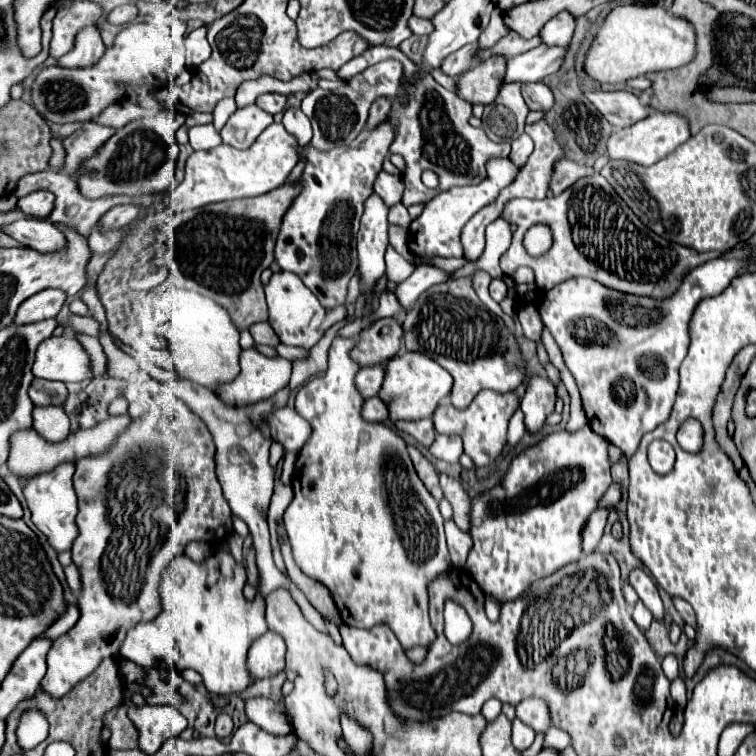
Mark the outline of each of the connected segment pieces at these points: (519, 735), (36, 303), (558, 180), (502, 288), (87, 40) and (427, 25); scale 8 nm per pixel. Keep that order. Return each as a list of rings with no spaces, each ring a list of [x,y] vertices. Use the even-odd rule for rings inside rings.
[[[512,720],[512,744],[518,748],[518,750],[526,750],[530,748],[530,744],[534,742],[534,736],[536,732],[532,732],[528,728],[528,724],[520,724],[520,720]]]
[[[46,288],[44,292],[38,292],[36,296],[30,296],[18,308],[14,324],[32,324],[36,320],[54,318],[62,310],[66,298],[68,296],[64,292],[60,292],[60,288]]]
[[[562,158],[554,166],[554,176],[552,176],[552,186],[550,188],[552,188],[554,194],[560,194],[562,190],[570,188],[576,180],[580,180],[584,176],[590,176],[590,174],[594,174],[594,168]]]
[[[496,278],[496,280],[492,280],[492,284],[490,284],[490,296],[496,300],[496,302],[502,302],[504,298],[506,298],[506,284],[500,280],[500,278]]]
[[[84,28],[76,38],[74,50],[64,54],[58,60],[58,64],[62,68],[88,68],[96,64],[100,56],[104,56],[104,52],[106,52],[106,46],[100,38],[100,32],[96,28]]]
[[[412,16],[412,18],[408,20],[408,26],[410,26],[410,30],[412,30],[414,34],[418,34],[418,36],[424,36],[424,34],[428,36],[428,34],[432,34],[432,20]]]

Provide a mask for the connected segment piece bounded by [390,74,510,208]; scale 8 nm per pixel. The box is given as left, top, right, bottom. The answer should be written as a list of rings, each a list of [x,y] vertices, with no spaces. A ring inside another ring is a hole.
[[[432,74],[420,76],[420,80],[408,88],[406,100],[402,96],[396,96],[392,100],[392,112],[390,112],[390,124],[396,128],[394,142],[390,144],[390,154],[400,154],[406,160],[406,172],[404,172],[404,196],[402,204],[408,208],[416,202],[428,202],[438,192],[444,192],[452,186],[470,186],[480,184],[486,176],[486,160],[490,156],[508,156],[510,144],[496,144],[492,142],[482,128],[470,126],[472,106],[458,98],[456,94],[442,88]],[[432,170],[440,184],[438,188],[426,188],[422,184],[422,172]]]

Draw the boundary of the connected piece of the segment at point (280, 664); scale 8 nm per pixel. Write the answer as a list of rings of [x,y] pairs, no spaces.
[[[266,632],[248,650],[248,672],[256,680],[276,676],[278,672],[284,670],[284,654],[286,654],[286,644],[284,638],[276,632]]]

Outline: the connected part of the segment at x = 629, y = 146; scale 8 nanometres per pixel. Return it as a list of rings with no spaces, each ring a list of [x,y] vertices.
[[[652,112],[648,118],[640,120],[628,128],[616,130],[608,140],[608,156],[614,160],[628,160],[640,166],[652,166],[654,162],[668,156],[682,142],[690,138],[690,124],[684,116],[676,112]]]

